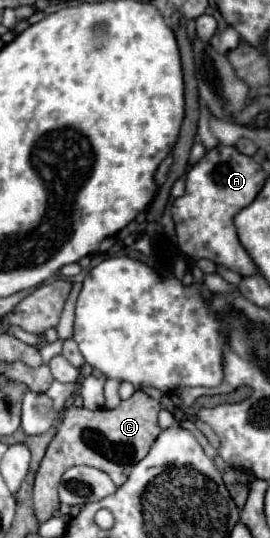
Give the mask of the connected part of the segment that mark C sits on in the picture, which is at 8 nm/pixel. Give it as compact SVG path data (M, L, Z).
M136 390L132 398L122 400L122 404L116 410L86 410L86 408L76 408L70 406L64 412L64 420L60 428L56 430L56 436L52 438L46 456L42 458L40 470L34 480L34 514L40 522L46 522L52 518L54 510L60 506L58 500L58 484L60 476L76 464L86 464L94 466L102 472L106 472L116 486L124 484L126 474L130 466L138 460L142 460L154 440L160 434L158 428L158 412L160 412L160 402L144 394L142 390Z

